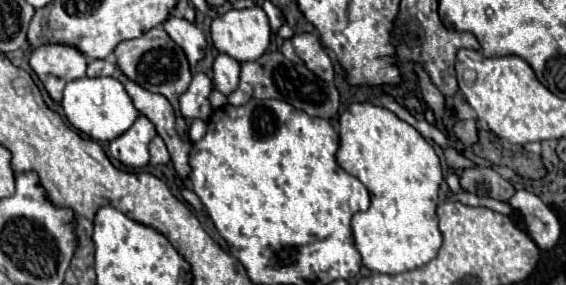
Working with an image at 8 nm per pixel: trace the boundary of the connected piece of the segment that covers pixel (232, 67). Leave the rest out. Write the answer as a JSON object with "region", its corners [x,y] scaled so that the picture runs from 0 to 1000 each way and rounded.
{"region":[[[387,193],[376,221],[376,298],[383,319],[394,333],[412,326],[422,305],[422,249],[426,228],[405,200],[405,193]]]}

